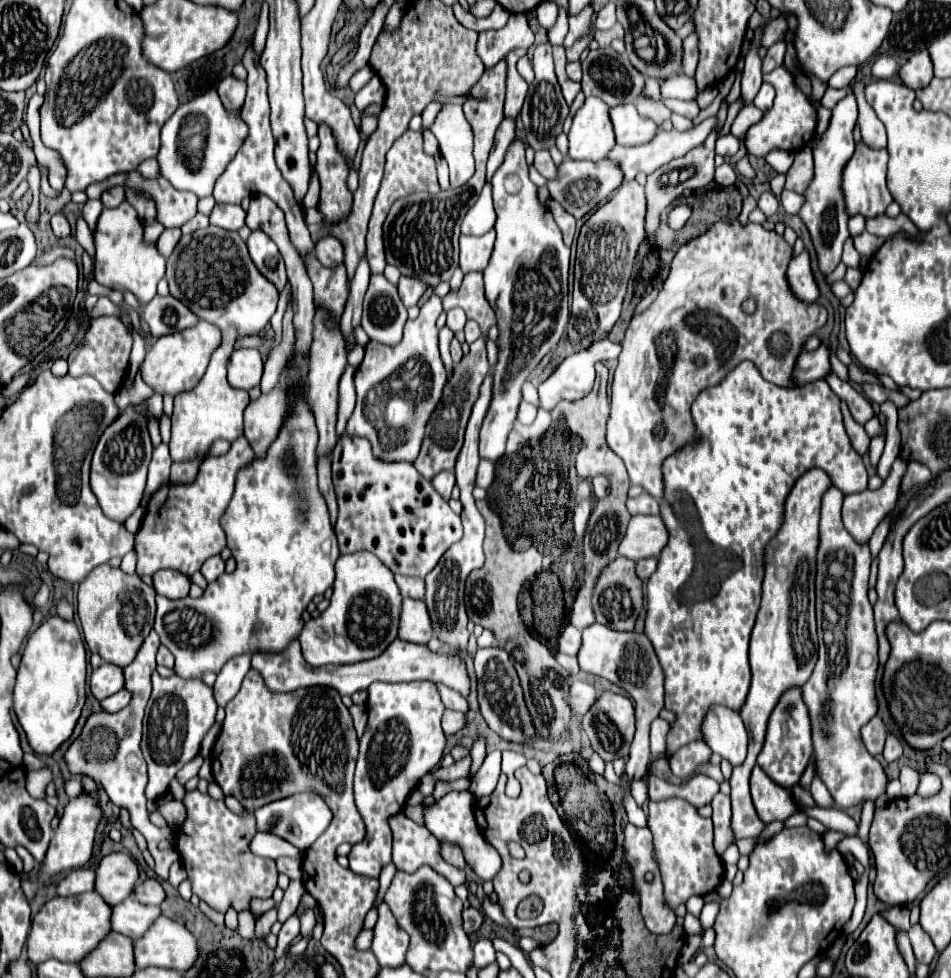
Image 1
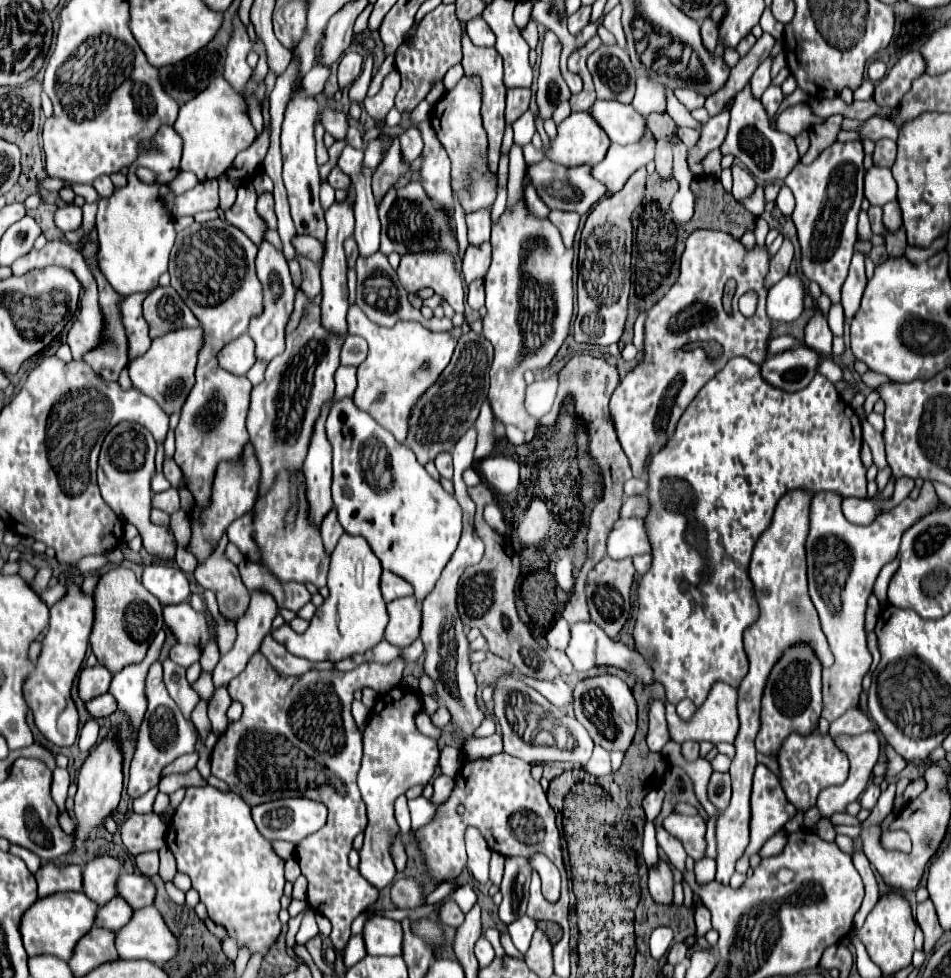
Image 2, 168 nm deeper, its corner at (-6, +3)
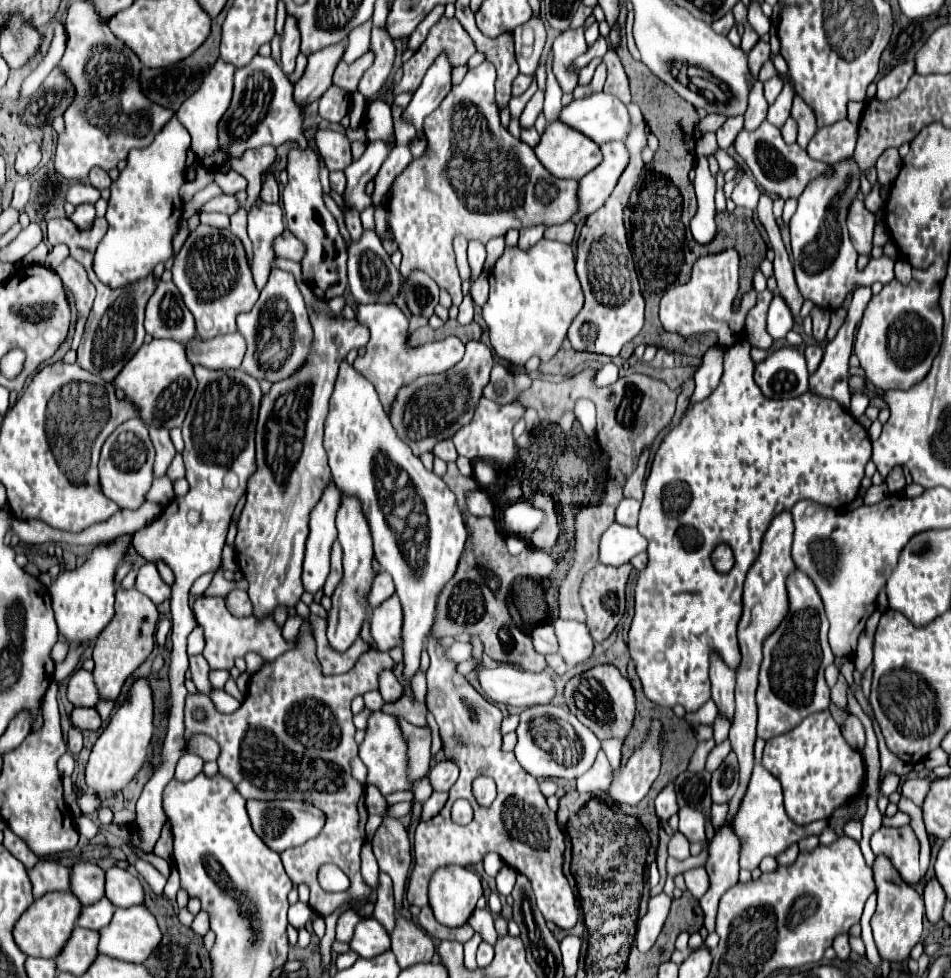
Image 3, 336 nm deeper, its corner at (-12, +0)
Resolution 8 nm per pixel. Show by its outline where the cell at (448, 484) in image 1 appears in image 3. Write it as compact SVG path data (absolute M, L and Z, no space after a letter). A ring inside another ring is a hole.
M451 440L439 442L439 444L433 448L433 454L439 456L441 460L445 460L445 462L455 462L455 460L457 460L457 450L455 450L455 446L453 446Z

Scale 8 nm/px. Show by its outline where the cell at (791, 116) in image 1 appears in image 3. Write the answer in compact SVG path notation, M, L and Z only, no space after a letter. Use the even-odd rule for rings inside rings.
M787 118L787 122L781 128L781 134L783 134L783 138L785 138L787 144L793 144L795 138L797 138L797 122L793 118Z

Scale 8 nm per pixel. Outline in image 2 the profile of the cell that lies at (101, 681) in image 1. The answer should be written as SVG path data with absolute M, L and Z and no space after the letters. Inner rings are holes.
M95 665L95 667L85 667L79 673L79 683L77 683L77 695L81 701L89 701L97 695L107 693L107 687L111 683L109 671L105 667Z

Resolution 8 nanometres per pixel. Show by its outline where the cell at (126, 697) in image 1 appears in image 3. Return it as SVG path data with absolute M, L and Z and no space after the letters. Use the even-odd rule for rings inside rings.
M75 708L71 714L71 720L75 728L87 728L87 730L97 730L101 726L99 712L95 708Z

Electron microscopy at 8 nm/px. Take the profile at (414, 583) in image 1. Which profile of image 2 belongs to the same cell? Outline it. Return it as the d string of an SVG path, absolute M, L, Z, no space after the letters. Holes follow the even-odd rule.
M383 571L381 575L381 595L385 601L393 601L399 597L407 597L413 593L413 587L405 583L401 577L393 575L391 571Z

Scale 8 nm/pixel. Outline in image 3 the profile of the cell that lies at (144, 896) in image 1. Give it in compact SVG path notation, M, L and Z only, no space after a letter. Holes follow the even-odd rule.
M109 868L105 872L107 876L107 884L105 884L105 896L119 908L127 908L127 906L137 906L143 904L145 892L143 886L139 882L139 878L135 878L133 874L129 874L123 868Z

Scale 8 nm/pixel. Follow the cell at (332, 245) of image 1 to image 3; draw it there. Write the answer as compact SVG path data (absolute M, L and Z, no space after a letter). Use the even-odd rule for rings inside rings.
M285 230L275 240L275 256L277 258L289 258L289 260L301 262L303 260L303 242L299 242L289 230Z

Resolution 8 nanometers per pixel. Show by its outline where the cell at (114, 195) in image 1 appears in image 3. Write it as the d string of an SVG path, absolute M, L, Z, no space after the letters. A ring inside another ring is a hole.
M93 168L93 170L91 170L91 174L89 174L89 182L91 182L97 190L105 190L105 188L111 186L111 178L109 178L107 172L101 170L101 168Z

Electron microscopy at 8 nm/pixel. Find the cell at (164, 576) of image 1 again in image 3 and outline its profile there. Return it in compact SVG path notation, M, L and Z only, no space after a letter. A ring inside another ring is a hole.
M145 564L139 568L135 588L143 594L147 594L155 604L163 604L171 600L171 586L163 582L163 578L157 572L155 564Z

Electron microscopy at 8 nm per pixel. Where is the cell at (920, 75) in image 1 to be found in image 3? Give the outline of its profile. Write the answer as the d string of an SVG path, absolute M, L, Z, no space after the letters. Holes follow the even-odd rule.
M913 60L901 62L889 74L885 74L877 82L877 96L881 98L881 102L897 98L905 90L905 86L913 74L915 74L915 62Z

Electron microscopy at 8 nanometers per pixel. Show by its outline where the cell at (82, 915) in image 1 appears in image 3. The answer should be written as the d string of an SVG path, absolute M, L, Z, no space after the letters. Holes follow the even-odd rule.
M49 892L43 898L35 900L23 916L17 920L13 936L17 946L27 954L35 958L57 958L59 950L67 944L67 938L71 938L71 932L75 928L75 922L79 918L81 902L71 892Z

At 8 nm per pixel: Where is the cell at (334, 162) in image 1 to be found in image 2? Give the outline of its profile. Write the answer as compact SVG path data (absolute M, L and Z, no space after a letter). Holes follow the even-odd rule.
M333 167L329 173L329 185L333 189L345 189L345 187L349 187L349 177L339 167Z

